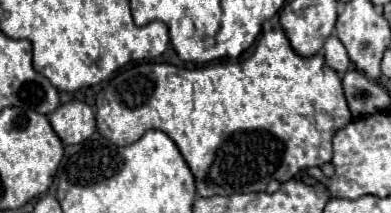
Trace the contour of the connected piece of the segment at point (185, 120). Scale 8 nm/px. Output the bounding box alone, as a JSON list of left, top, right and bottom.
[95,29,351,197]

